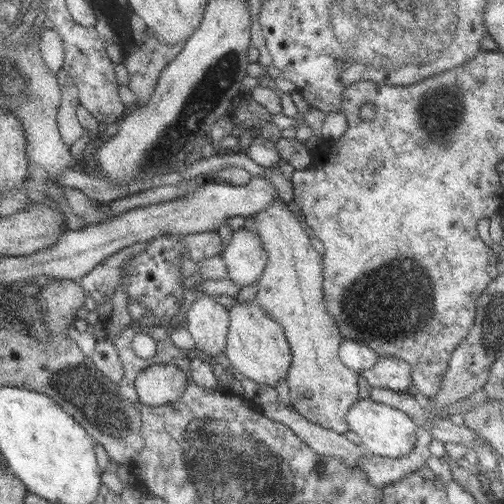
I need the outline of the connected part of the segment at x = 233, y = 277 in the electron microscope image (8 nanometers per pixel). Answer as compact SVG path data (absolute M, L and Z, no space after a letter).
M242 228L233 232L232 240L221 257L225 260L229 279L242 288L254 284L262 276L268 256L267 251L262 248L258 233L251 228Z

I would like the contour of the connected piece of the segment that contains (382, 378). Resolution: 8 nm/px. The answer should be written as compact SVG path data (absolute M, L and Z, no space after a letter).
M379 357L369 369L362 369L360 375L366 378L370 386L387 388L396 392L408 393L413 384L412 367L406 361L396 357Z

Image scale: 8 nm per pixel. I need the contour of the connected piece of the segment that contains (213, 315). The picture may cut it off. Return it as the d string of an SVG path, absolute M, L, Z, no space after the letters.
M202 295L187 312L186 328L195 342L195 349L217 358L227 347L229 310L211 296Z

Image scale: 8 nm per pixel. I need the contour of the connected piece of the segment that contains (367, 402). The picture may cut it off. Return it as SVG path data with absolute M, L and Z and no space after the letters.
M370 398L359 399L347 414L349 430L356 432L362 440L362 446L368 453L380 457L401 458L414 451L418 439L419 426L405 413L397 408L376 402Z

